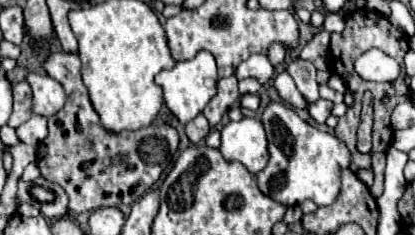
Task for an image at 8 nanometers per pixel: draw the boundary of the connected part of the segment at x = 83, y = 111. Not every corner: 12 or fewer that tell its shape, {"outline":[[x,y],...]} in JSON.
{"outline":[[77,53],[43,67],[67,93],[37,151],[71,213],[135,203],[177,153],[171,125],[109,133]]}

